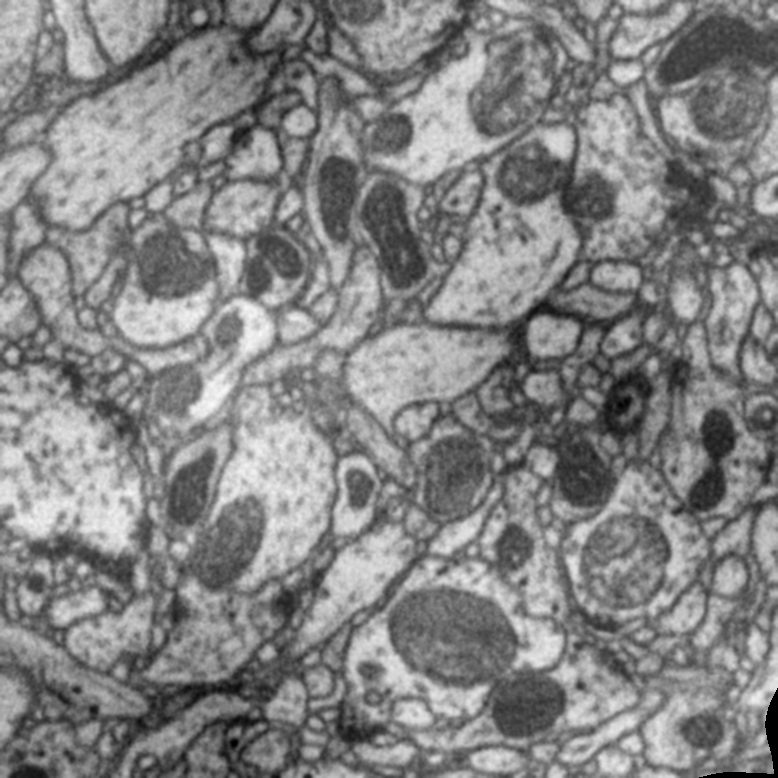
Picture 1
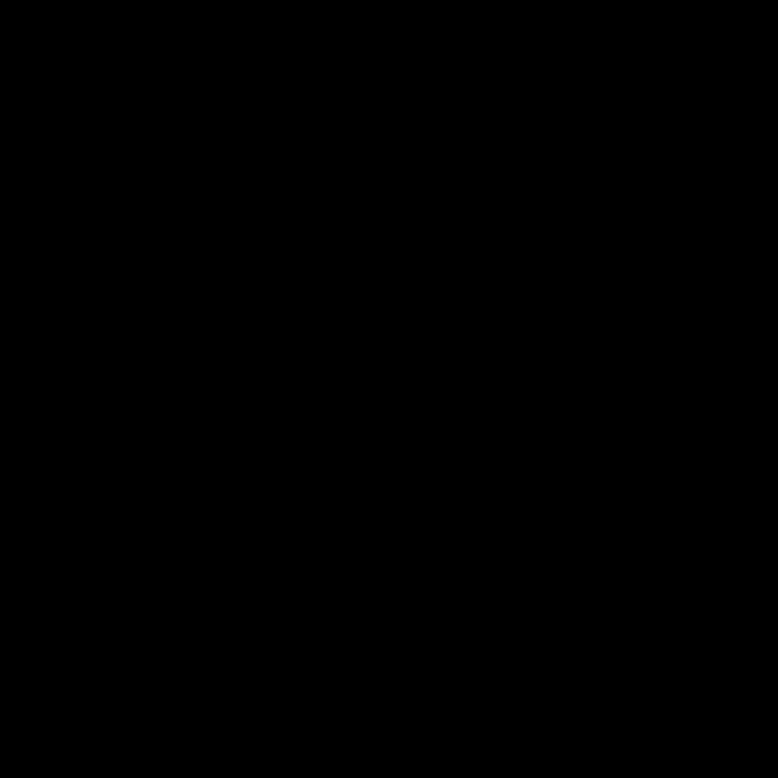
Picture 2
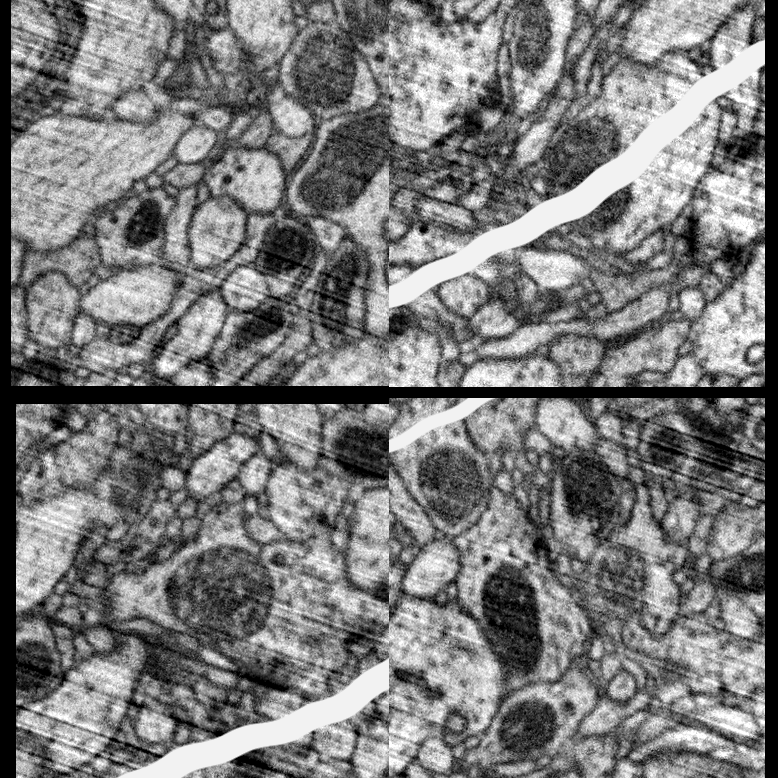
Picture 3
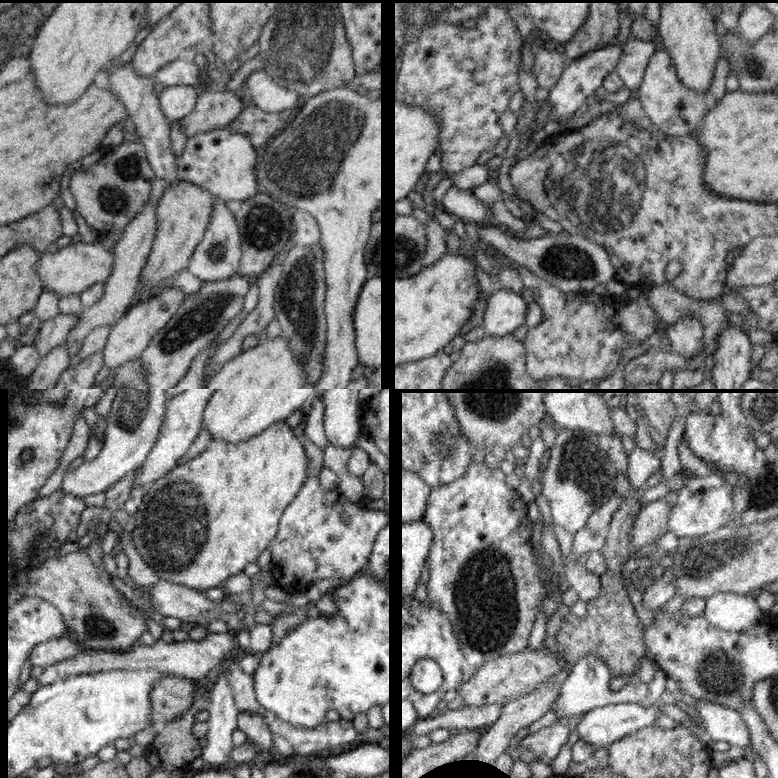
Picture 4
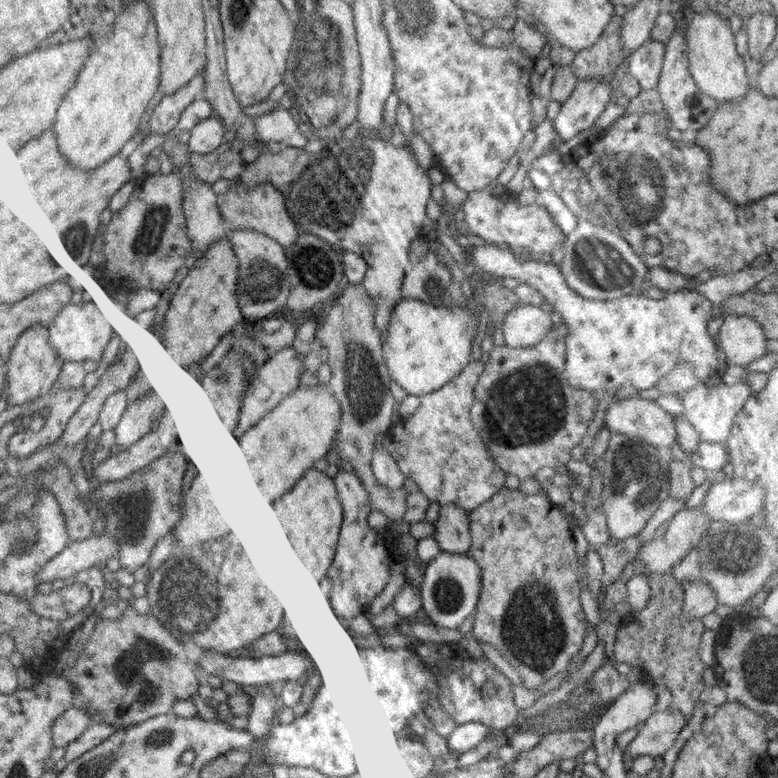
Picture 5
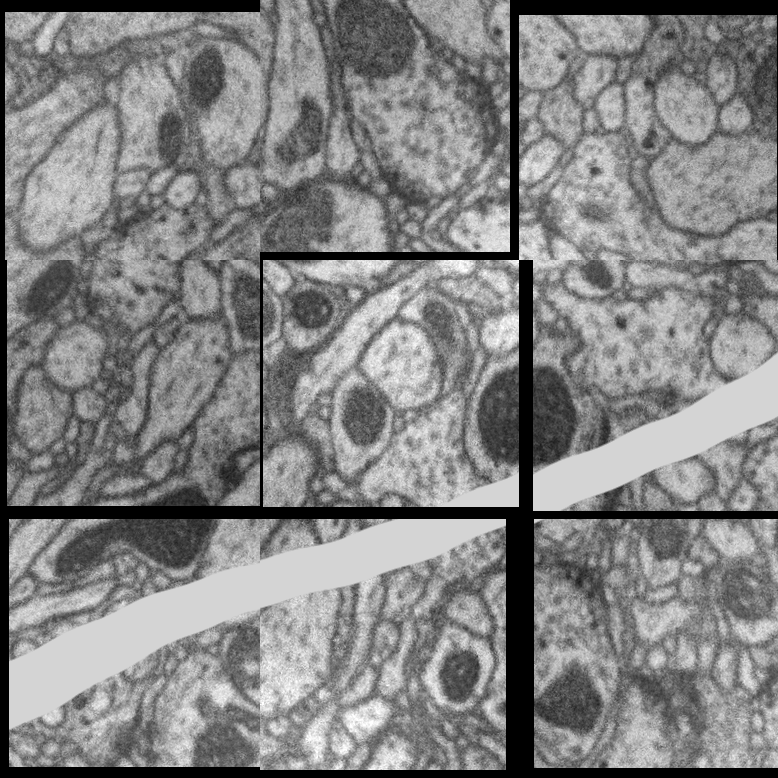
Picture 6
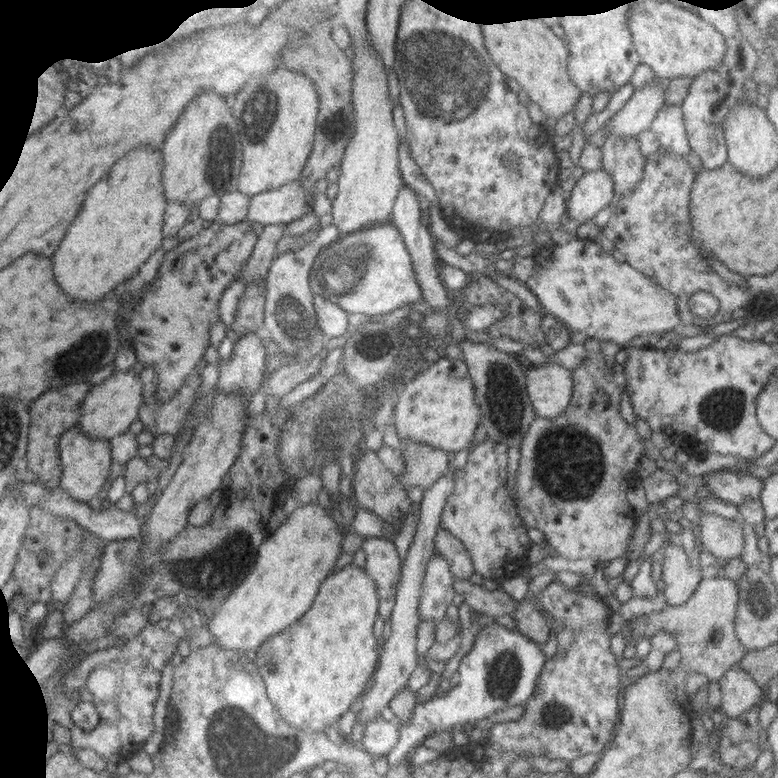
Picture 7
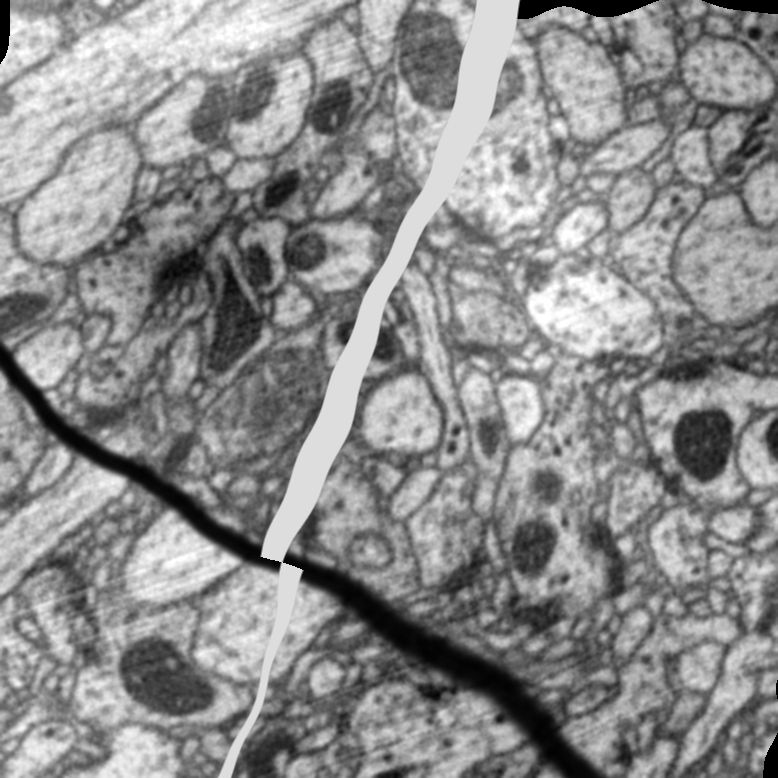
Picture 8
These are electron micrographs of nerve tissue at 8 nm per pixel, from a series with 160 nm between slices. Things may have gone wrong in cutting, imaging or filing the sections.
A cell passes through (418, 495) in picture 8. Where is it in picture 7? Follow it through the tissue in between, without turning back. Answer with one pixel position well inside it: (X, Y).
(400, 658)

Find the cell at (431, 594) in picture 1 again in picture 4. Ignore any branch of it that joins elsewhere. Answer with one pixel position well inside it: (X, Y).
(349, 663)

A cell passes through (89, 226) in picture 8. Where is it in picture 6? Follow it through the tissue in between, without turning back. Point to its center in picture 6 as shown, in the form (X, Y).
(70, 190)

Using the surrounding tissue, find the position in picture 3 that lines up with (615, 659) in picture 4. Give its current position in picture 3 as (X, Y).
(646, 689)

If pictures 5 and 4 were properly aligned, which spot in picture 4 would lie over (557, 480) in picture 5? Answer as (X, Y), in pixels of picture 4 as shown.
(516, 471)

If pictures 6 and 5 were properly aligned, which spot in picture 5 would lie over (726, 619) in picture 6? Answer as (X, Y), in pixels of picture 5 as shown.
(695, 574)

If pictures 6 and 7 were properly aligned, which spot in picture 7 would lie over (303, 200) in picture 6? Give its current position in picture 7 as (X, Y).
(365, 232)

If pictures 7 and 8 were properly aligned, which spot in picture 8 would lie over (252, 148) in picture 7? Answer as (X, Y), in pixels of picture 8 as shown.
(248, 107)

